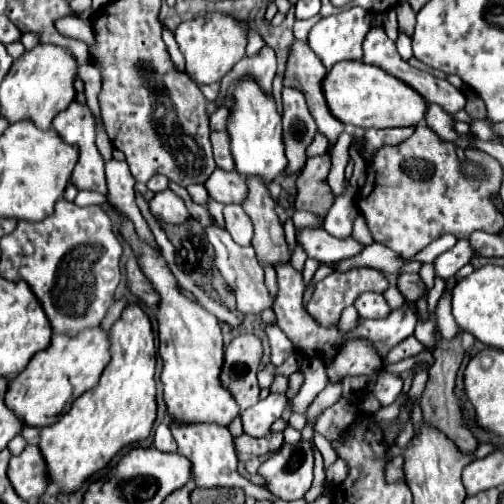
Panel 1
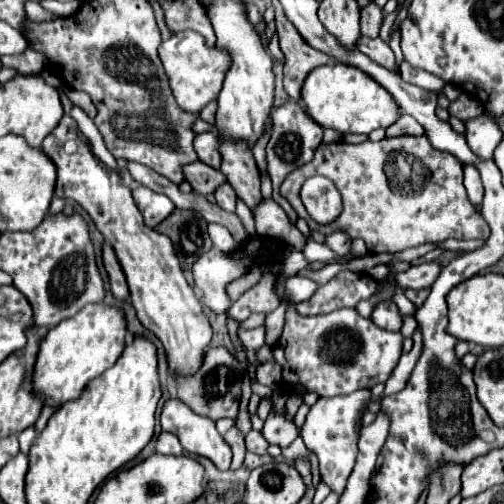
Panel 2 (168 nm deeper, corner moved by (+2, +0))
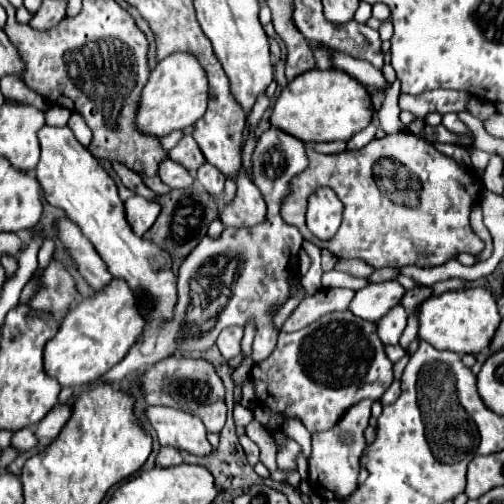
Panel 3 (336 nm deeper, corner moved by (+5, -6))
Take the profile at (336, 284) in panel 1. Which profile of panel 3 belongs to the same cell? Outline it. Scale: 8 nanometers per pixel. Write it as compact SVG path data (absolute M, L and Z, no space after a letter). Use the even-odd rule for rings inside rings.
M319 289L315 295L305 297L299 303L299 307L283 323L281 331L285 331L285 333L299 331L329 311L345 311L349 307L353 295L355 293L349 289Z

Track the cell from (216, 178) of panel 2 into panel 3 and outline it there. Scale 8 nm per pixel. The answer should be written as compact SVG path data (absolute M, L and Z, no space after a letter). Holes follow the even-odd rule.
M163 159L159 163L159 179L171 189L187 189L193 185L193 177L189 175L189 171L185 171L185 167L171 159Z

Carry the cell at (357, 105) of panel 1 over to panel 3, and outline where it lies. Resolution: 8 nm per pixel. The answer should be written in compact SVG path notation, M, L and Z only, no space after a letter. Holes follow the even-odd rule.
M311 69L295 77L279 93L273 113L269 117L271 127L277 127L305 143L321 141L349 141L357 131L365 129L371 123L373 111L369 93L365 87L339 69Z

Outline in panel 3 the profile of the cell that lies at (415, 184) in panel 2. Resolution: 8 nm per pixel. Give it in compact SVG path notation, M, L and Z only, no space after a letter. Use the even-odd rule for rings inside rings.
M397 131L385 135L383 139L373 139L359 151L343 151L337 155L323 155L313 151L313 145L305 145L309 165L307 169L293 179L293 195L285 199L281 217L285 223L295 225L301 235L315 245L329 249L337 259L363 259L367 265L381 269L381 267L403 267L403 265L417 265L417 267L437 267L459 253L479 255L483 251L483 241L473 233L469 215L471 207L479 203L483 193L483 183L475 169L463 171L459 163L443 153L439 153L431 143L421 141L409 131ZM317 187L331 187L343 203L343 223L335 237L329 241L319 241L307 229L305 214L308 197Z

